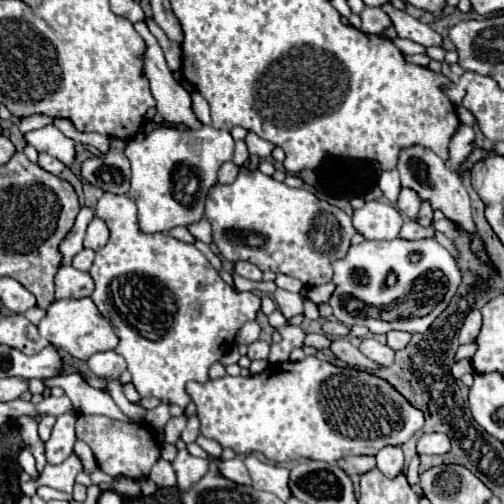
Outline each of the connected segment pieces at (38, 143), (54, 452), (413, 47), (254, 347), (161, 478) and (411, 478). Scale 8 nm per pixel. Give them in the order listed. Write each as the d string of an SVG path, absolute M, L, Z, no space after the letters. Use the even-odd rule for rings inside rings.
M52 124L46 128L40 128L40 130L26 132L24 142L34 146L38 152L46 152L50 156L56 156L66 166L74 160L74 140L64 138L64 134Z
M68 412L68 414L62 414L62 416L56 418L52 436L46 442L48 464L60 464L72 454L72 448L74 448L74 442L76 442L74 422L76 422L74 412Z
M396 36L392 42L394 42L404 54L420 54L420 52L424 52L424 48L422 48L420 44L416 44L416 42L412 42L412 40L404 40L404 38L400 38L400 36Z
M256 340L248 346L248 358L250 360L268 360L268 352L270 352L270 344Z
M158 460L154 466L152 466L152 472L148 476L158 488L174 488L176 486L176 472L172 468L170 462L166 460Z
M416 454L412 461L410 462L408 468L407 468L407 480L410 484L410 486L417 484L417 482L420 480L420 474L419 474L419 454Z

